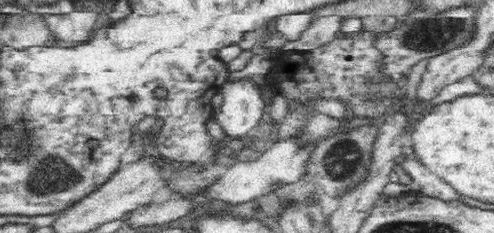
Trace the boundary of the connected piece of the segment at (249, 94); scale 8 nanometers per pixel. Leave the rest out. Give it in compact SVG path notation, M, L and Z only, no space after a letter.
M250 77L227 80L221 86L223 103L217 116L219 126L232 140L239 140L259 124L264 113L259 84Z

